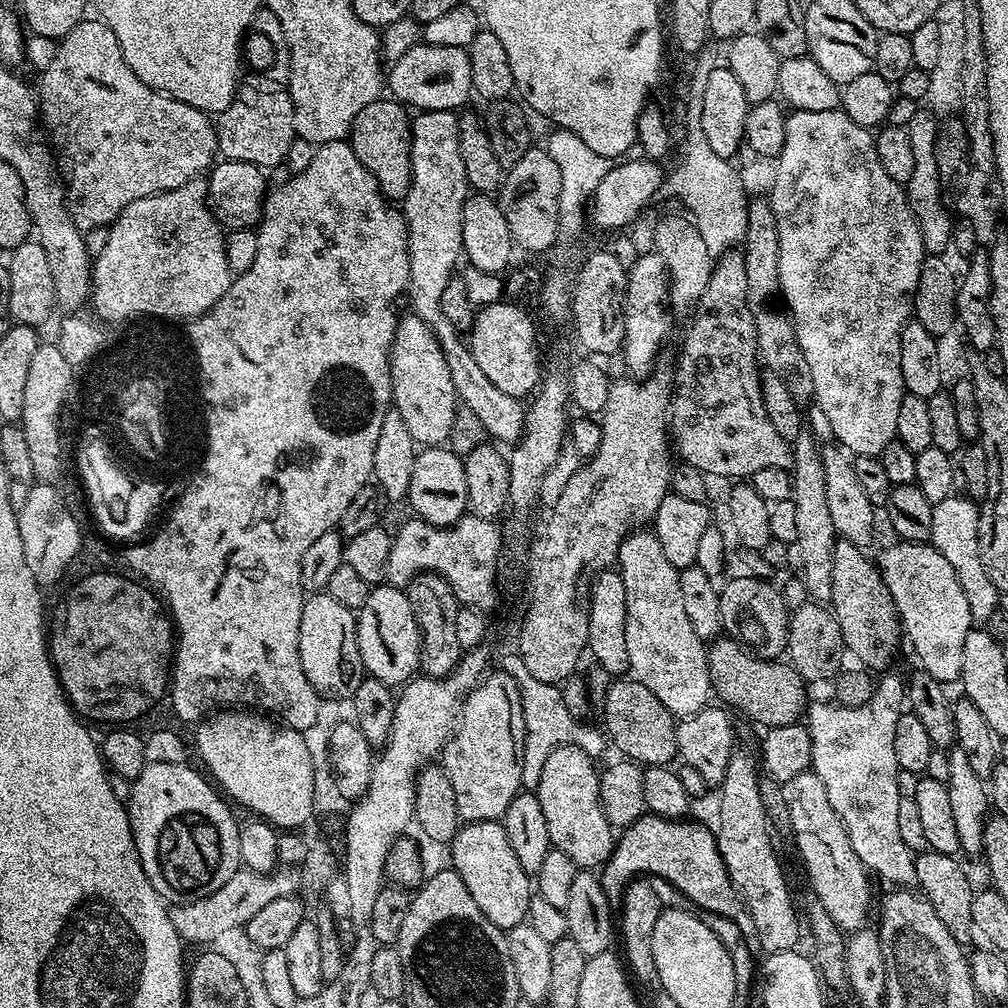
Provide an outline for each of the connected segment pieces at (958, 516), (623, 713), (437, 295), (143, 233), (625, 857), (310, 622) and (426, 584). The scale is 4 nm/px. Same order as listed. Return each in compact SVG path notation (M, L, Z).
M953 494L942 498L932 506L932 535L930 543L938 549L942 558L954 566L954 574L958 578L958 586L962 586L962 594L966 594L966 602L970 605L972 623L984 626L989 623L991 615L998 609L1001 592L990 582L986 569L982 566L978 548L978 524L980 509L977 501L967 500L964 496Z
M616 678L611 681L605 694L604 728L610 739L616 743L621 757L627 758L641 766L668 766L678 756L676 747L677 717L672 715L651 690L646 690L642 682L635 678Z
M420 112L412 120L412 185L407 198L402 201L404 221L408 224L408 287L407 299L412 299L411 311L430 326L430 330L438 338L442 346L442 354L446 354L446 366L450 366L450 378L454 378L454 390L459 403L463 407L474 410L474 415L482 421L485 433L493 441L501 445L515 445L524 432L525 405L521 397L511 396L498 390L482 369L478 362L474 362L472 349L462 339L461 333L446 318L442 312L442 293L446 290L446 282L454 279L452 272L456 263L462 260L464 247L462 246L462 210L464 202L470 195L466 182L466 166L462 166L462 153L458 151L458 116L456 112Z
M203 179L130 202L108 228L102 254L94 257L91 307L96 307L104 320L128 320L131 316L173 322L196 319L210 311L232 285L234 274L226 262L225 235L208 206Z
M651 814L639 816L630 827L615 837L610 858L599 869L598 875L602 890L614 910L619 909L626 886L632 880L643 876L665 880L684 895L689 905L696 904L692 906L730 918L730 922L742 930L744 944L750 946L752 953L760 952L754 918L745 912L744 901L730 882L722 854L718 854L716 833L709 825L707 828L704 824L695 824L692 818L671 820Z
M327 591L309 595L302 606L298 654L302 658L302 670L306 670L306 678L310 678L310 686L314 686L325 701L347 701L366 678L362 654L358 650L356 617L353 609L330 598Z
M419 572L407 584L406 591L414 610L414 618L420 627L419 671L425 676L448 676L456 668L462 655L454 623L458 601L450 582L446 582L446 578L442 578L437 572Z

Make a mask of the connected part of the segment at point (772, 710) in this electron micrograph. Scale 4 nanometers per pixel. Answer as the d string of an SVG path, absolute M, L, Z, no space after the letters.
M731 638L713 639L707 649L713 693L717 697L720 695L729 709L737 708L742 715L764 724L765 729L797 723L805 715L806 682L793 670L791 664L776 658L759 660L756 657L759 655L753 654L739 640Z

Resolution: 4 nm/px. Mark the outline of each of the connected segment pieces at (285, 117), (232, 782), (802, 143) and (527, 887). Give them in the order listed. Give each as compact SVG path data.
M237 87L230 106L219 113L215 126L216 146L223 159L250 162L265 170L284 163L292 141L297 139L292 96L282 91L274 92L274 98L256 102L256 92L244 92Z
M216 710L213 712L216 713L212 717L209 715L195 725L195 728L197 727L196 744L194 740L195 755L197 752L201 762L212 771L211 779L229 797L232 795L242 807L256 812L252 814L260 820L267 821L280 830L299 829L299 824L304 824L311 818L312 803L315 800L317 803L318 800L318 770L316 774L316 768L312 765L312 752L308 749L307 742L304 741L305 733L295 732L293 728L256 710Z
M839 107L823 111L789 111L786 116L785 132L798 132L798 162L820 160L816 170L806 170L804 180L804 196L798 200L770 200L778 230L778 278L780 279L779 295L789 316L798 338L798 346L802 346L802 354L806 354L806 362L810 366L810 378L814 378L814 404L826 414L831 428L836 435L835 443L847 450L853 457L879 456L890 441L896 439L898 430L898 406L902 406L905 396L902 376L902 357L899 354L900 335L912 316L912 295L918 286L920 264L924 261L922 230L917 216L908 205L908 193L887 172L885 161L878 158L876 141L869 129L854 122Z
M474 820L465 823L457 828L456 836L450 842L452 848L451 867L455 868L456 873L466 882L466 890L470 890L474 902L478 902L478 910L494 922L494 926L509 930L525 923L528 915L528 907L534 895L534 884L530 879L530 873L522 870L518 863L518 857L510 847L510 838L506 838L506 830L500 820Z

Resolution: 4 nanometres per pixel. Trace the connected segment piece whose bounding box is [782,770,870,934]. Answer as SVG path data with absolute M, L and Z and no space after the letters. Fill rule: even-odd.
M807 770L782 788L787 807L787 823L792 823L792 836L796 839L796 848L800 851L800 860L804 863L804 872L808 875L810 890L826 908L837 927L851 934L865 923L864 914L868 908L869 873L864 863L854 854L846 828L834 814L830 798L826 798L826 786L814 771Z

